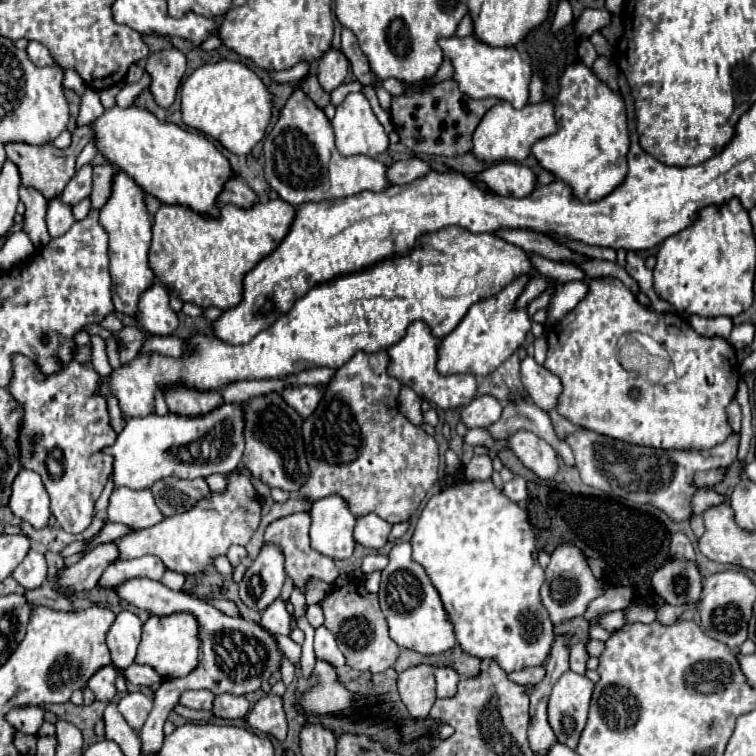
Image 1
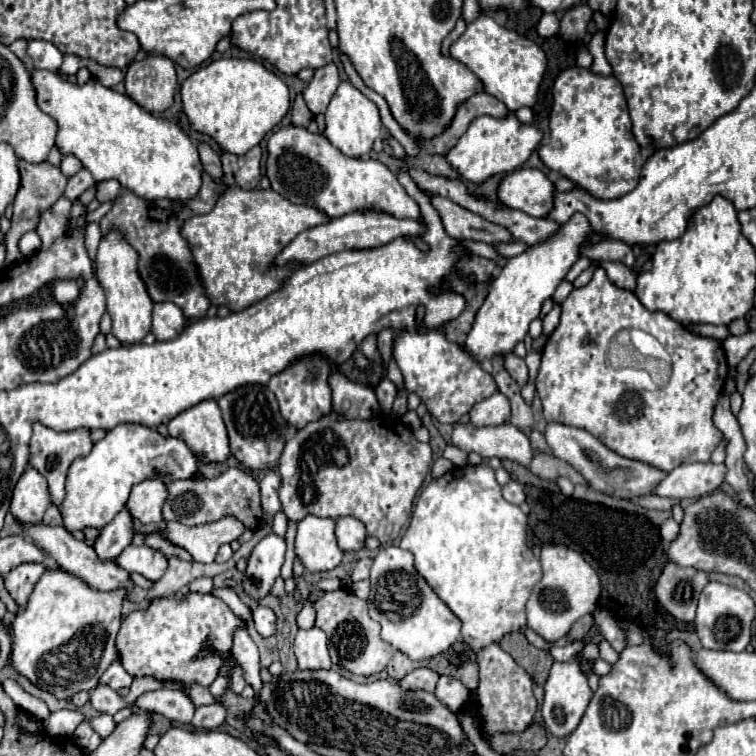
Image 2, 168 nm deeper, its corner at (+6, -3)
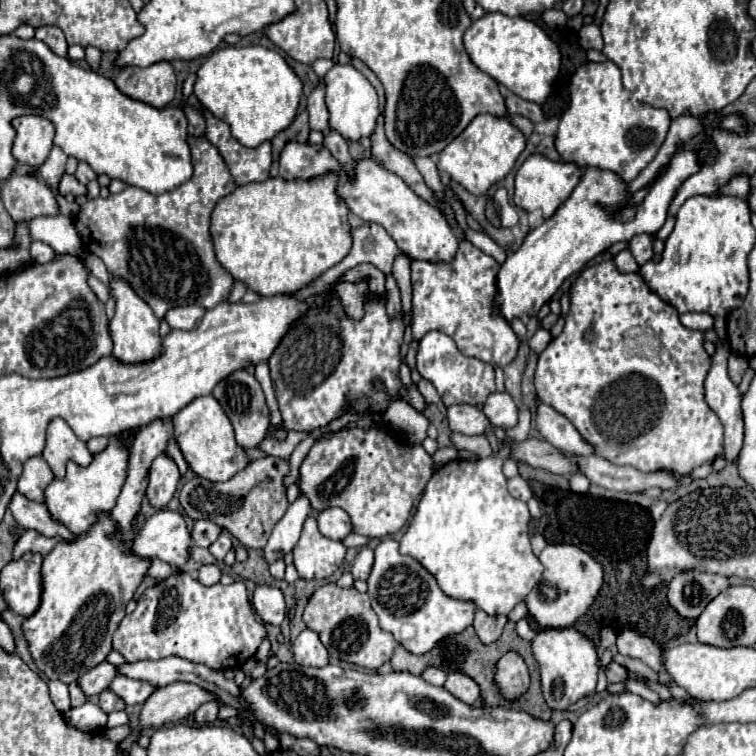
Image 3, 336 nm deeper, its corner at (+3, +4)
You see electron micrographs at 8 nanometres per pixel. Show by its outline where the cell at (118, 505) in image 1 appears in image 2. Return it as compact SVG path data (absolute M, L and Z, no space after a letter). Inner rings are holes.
M148 478L148 480L140 482L138 486L134 486L128 506L136 520L140 520L144 524L158 524L158 522L162 522L162 506L164 506L166 498L168 498L166 484L158 478L154 478L154 480Z

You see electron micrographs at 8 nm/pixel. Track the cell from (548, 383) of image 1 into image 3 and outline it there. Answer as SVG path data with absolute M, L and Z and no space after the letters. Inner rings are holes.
M461 239L457 255L449 263L411 263L413 283L413 339L419 341L427 331L447 333L463 355L477 357L485 363L505 367L519 351L519 339L503 317L493 317L495 275L501 265L467 239Z

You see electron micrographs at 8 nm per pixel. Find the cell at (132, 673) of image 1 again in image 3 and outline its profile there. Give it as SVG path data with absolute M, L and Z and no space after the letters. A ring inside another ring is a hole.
M101 663L91 671L87 671L85 675L81 675L79 685L85 695L99 695L101 691L109 689L109 683L113 683L115 677L117 677L117 667L113 667L111 663Z

